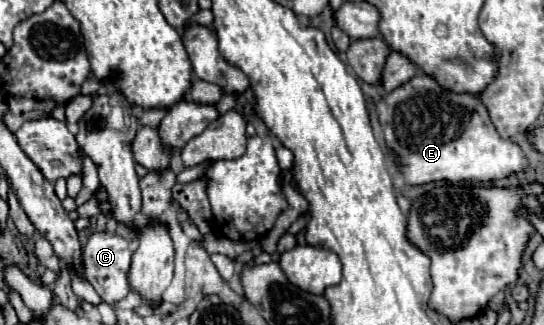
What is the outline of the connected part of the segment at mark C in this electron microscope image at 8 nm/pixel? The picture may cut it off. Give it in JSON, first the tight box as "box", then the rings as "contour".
{"box":[82,233,130,303],"contour":[[[94,233],[82,253],[82,273],[86,281],[96,289],[96,293],[102,297],[106,303],[118,303],[130,293],[130,283],[128,283],[128,269],[130,269],[130,247],[128,241],[112,235],[112,233]]]}

